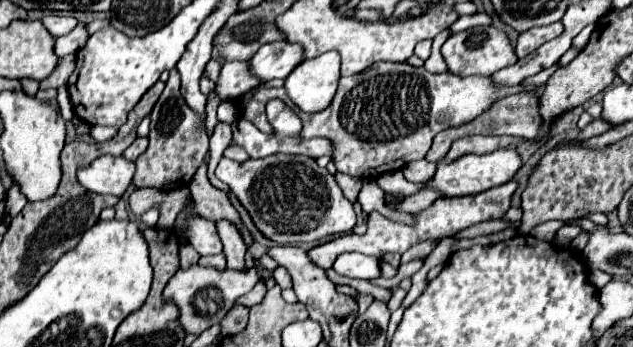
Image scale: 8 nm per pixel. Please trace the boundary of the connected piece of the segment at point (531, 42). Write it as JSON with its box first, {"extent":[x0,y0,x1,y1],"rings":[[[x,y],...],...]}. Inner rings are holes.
{"extent":[516,21,564,57],"rings":[[[558,21],[558,23],[552,23],[548,27],[534,27],[534,29],[528,29],[528,31],[520,33],[518,45],[516,45],[516,55],[518,57],[528,57],[530,53],[534,53],[546,41],[562,35],[562,31],[564,31],[564,25]]]}

